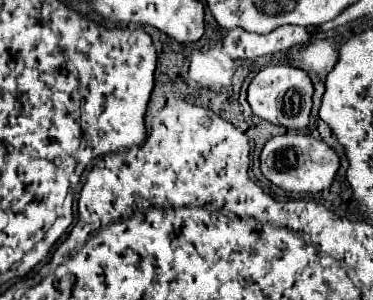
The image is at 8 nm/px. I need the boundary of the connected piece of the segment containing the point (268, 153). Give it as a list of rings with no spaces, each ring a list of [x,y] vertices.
[[[277,135],[269,139],[261,151],[261,173],[283,191],[291,193],[319,193],[333,183],[339,169],[339,157],[335,151],[307,135]]]

